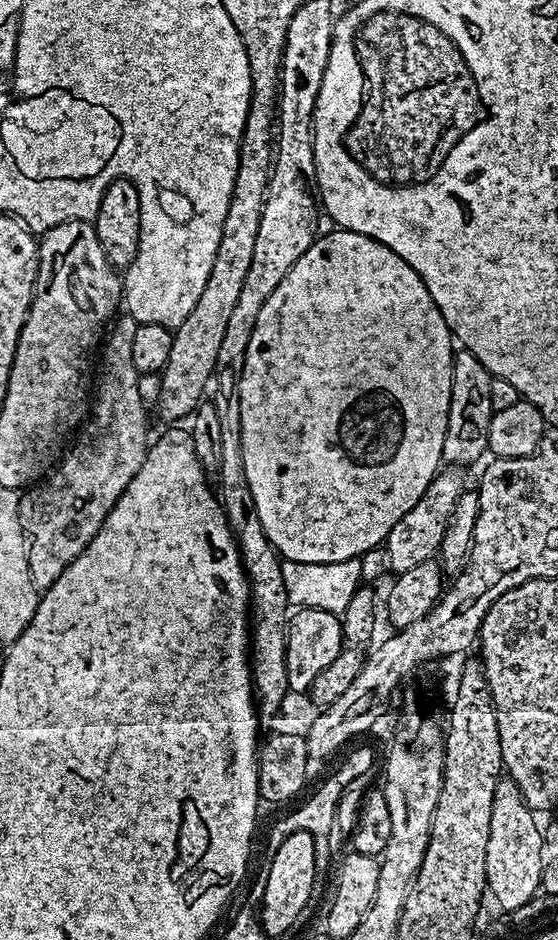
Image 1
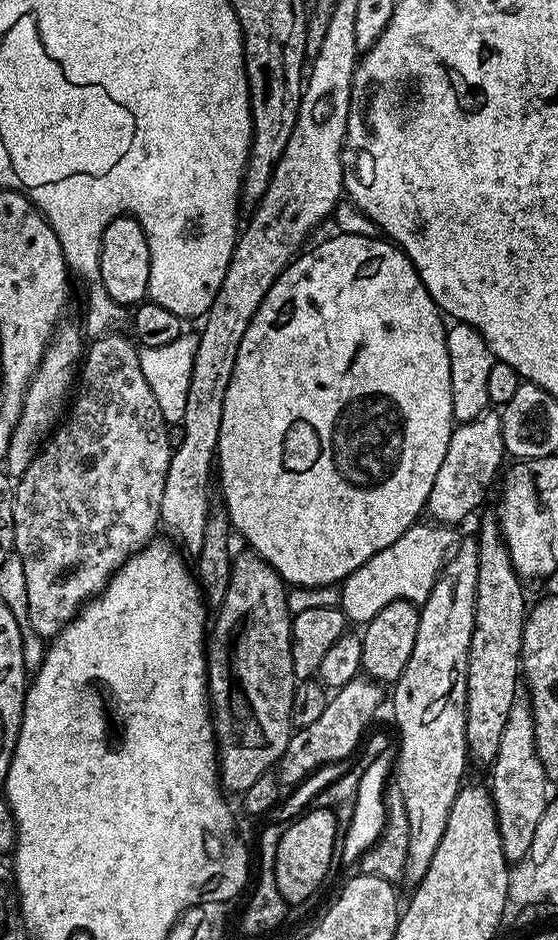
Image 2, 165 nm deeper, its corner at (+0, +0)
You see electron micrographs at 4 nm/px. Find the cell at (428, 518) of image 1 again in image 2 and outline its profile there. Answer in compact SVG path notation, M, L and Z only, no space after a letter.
M494 410L485 412L469 423L459 423L451 429L449 436L450 443L428 495L426 508L433 521L444 526L456 526L483 502L496 474L498 476L501 471L500 466L506 453L501 418Z

